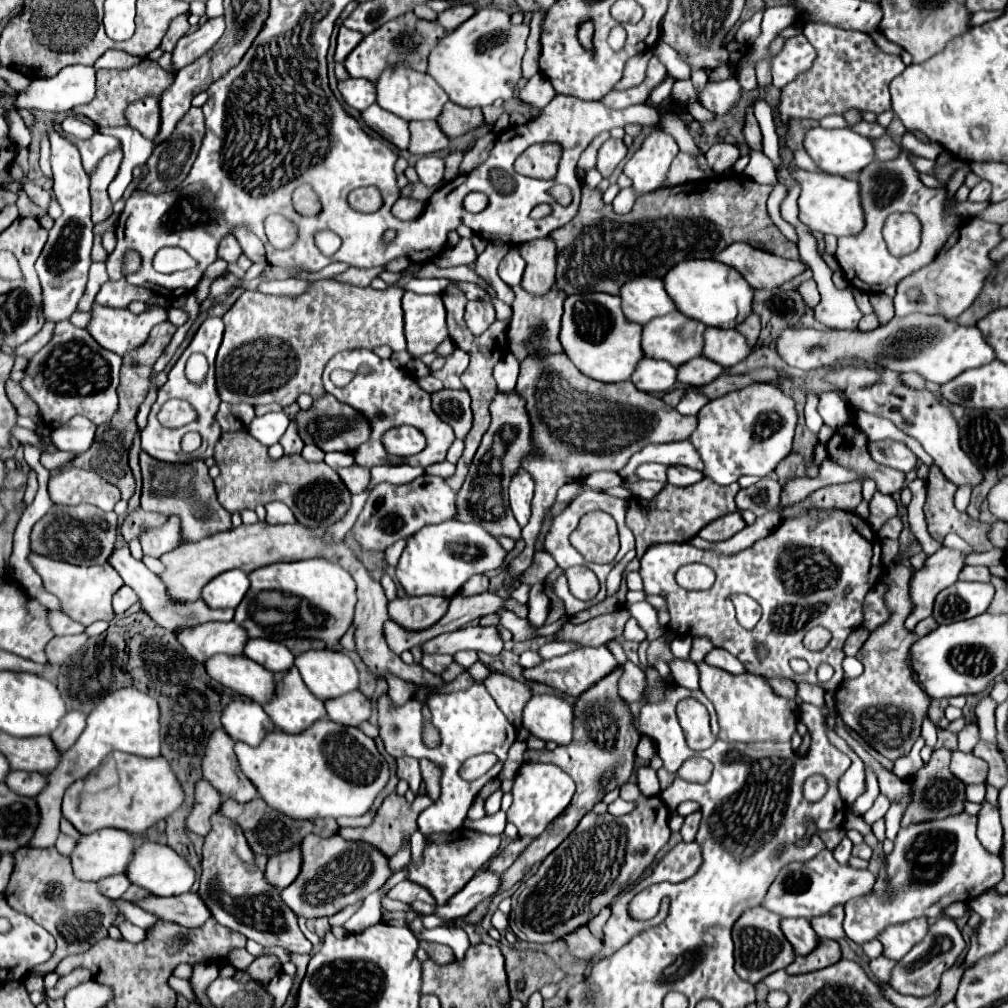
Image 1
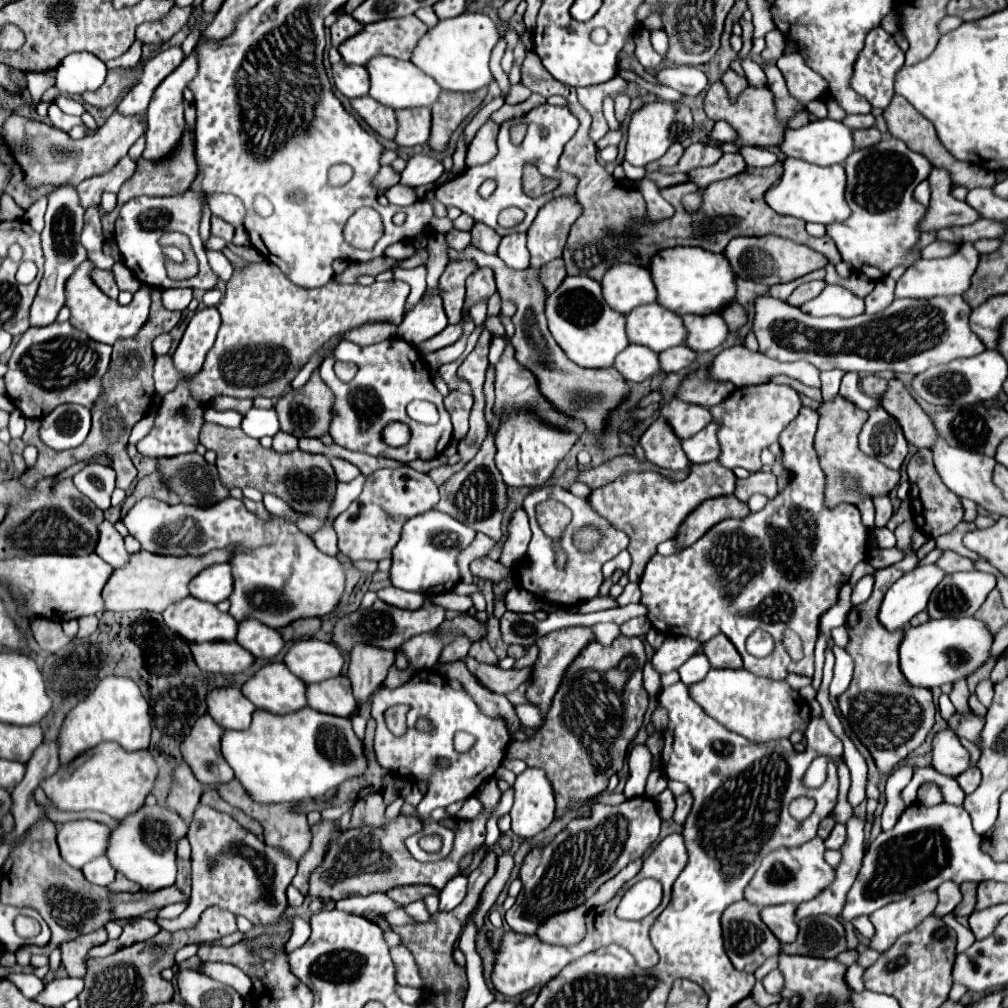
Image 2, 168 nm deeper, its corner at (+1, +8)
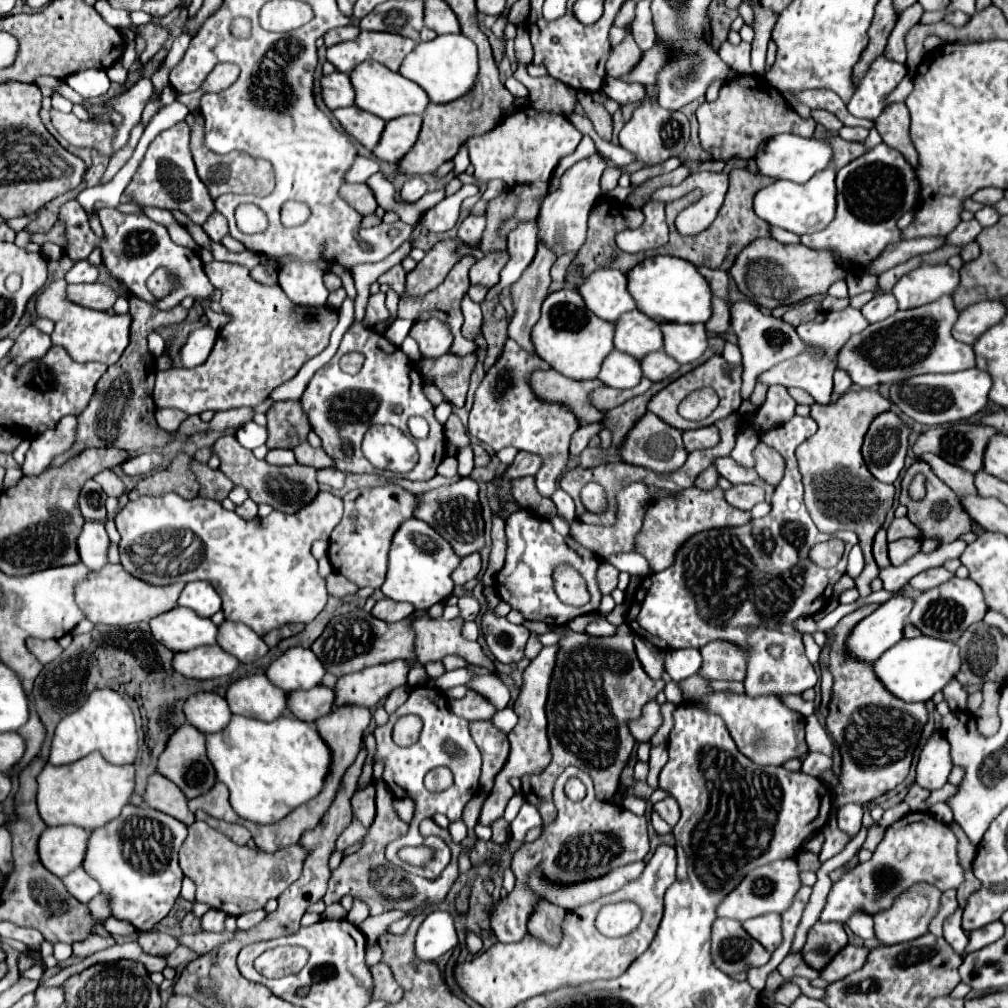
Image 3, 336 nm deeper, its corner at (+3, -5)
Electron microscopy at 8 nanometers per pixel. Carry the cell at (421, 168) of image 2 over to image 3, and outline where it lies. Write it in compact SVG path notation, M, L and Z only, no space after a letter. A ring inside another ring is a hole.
M410 177L402 189L400 189L400 201L402 203L416 203L426 193L426 183L422 177Z

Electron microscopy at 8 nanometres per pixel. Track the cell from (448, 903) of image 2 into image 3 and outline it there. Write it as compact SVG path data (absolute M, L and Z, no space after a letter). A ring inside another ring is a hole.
M446 911L430 913L418 929L414 951L420 961L434 961L458 943L454 919Z

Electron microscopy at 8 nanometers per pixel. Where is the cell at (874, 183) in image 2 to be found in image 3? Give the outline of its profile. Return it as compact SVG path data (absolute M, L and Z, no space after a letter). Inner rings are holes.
M886 143L876 145L874 149L866 151L862 157L854 159L846 167L838 169L836 173L836 215L832 223L812 235L802 235L800 243L810 249L834 249L842 257L846 257L858 271L866 271L868 263L874 261L890 243L900 241L900 229L896 227L896 219L914 209L918 201L918 179L914 175L914 167L898 153L896 149L890 149Z

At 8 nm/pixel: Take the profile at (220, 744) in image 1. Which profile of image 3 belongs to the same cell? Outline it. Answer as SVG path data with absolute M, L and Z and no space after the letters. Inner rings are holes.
M188 723L184 727L178 727L170 735L170 739L166 743L166 749L158 757L156 771L160 775L164 775L166 779L170 779L172 783L176 783L188 799L198 797L198 795L210 791L210 787L214 787L214 783L216 783L214 767L212 767L212 763L206 757L206 739L204 739L204 735L196 727L192 727Z

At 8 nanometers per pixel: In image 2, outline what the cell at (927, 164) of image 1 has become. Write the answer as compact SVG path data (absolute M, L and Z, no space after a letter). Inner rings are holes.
M934 166L928 180L932 198L928 206L928 222L924 222L924 232L948 226L966 226L982 218L982 214L976 212L968 202L952 198L952 181L948 170Z

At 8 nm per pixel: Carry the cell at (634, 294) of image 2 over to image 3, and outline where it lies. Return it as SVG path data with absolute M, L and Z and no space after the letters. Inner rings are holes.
M614 269L594 271L594 275L586 277L576 291L596 317L610 323L616 323L622 313L636 309L636 303L626 289L626 275Z

